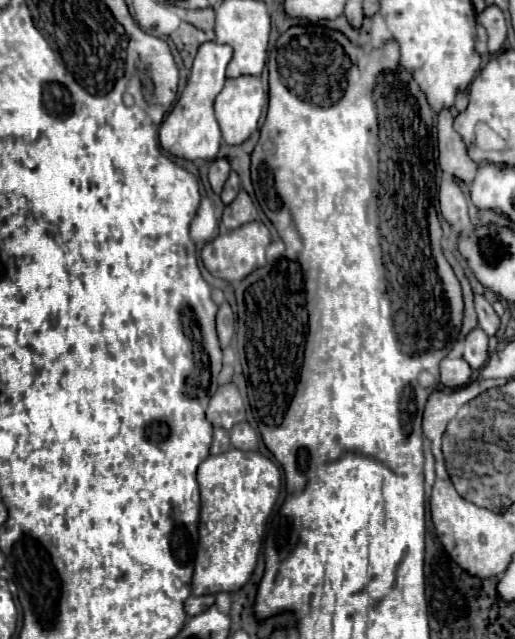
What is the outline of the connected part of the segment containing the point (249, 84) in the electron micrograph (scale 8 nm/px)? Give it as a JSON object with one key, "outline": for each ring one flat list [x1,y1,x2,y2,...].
{"outline":[[239,76,229,78,225,82,225,88,215,98,215,118,221,126,223,140,227,144,241,144,245,142,259,126,259,118,263,114,263,108,267,104,267,96,263,90,263,84,257,76]]}

